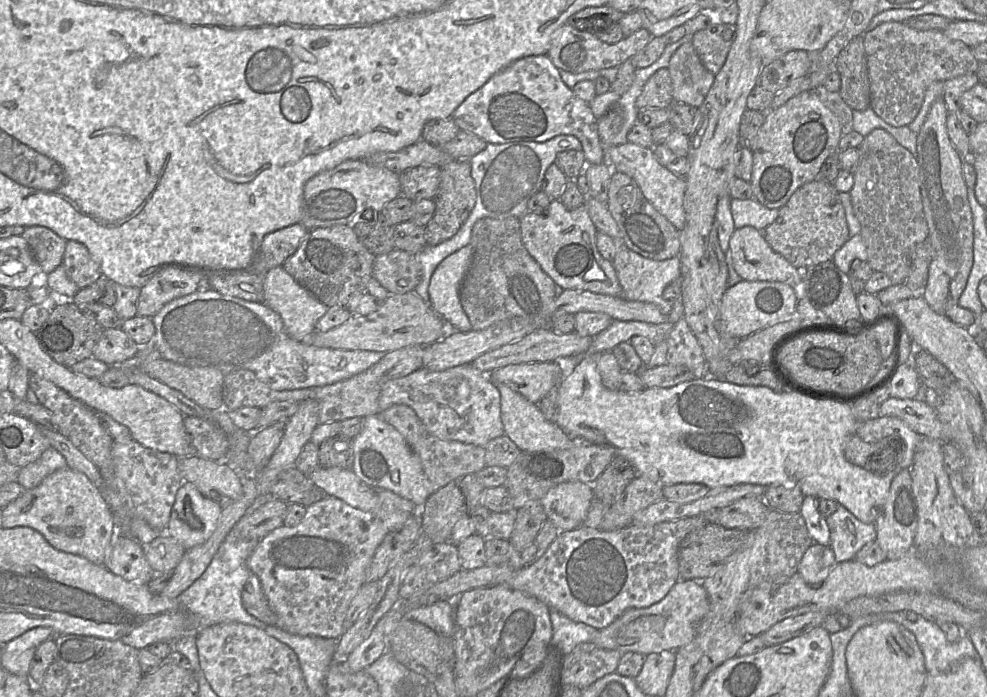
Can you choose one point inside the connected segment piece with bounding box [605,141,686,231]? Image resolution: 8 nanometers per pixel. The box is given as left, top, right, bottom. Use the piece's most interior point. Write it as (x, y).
(665, 190)

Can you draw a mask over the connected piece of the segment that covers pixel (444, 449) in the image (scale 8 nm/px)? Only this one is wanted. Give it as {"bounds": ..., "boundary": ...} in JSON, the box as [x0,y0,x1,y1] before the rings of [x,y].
{"bounds":[380,404,486,491],"boundary":[[[405,404],[392,405],[380,414],[387,423],[392,425],[405,438],[411,449],[419,456],[424,472],[434,491],[462,476],[476,474],[486,466],[486,451],[482,446],[454,440],[442,440],[433,436],[427,431],[416,412]]]}

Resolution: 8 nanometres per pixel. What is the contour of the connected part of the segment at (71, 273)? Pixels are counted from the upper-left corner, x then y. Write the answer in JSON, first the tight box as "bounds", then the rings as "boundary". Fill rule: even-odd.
{"bounds":[61,240,102,289],"boundary":[[[66,240],[61,265],[65,269],[67,277],[79,289],[89,286],[102,276],[100,266],[91,257],[87,248],[73,240]]]}

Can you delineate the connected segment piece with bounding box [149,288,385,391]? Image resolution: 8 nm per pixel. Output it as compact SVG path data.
M199 288L194 293L173 299L151 319L155 333L149 344L159 352L160 358L189 367L213 366L223 375L237 369L251 370L261 382L276 391L334 384L367 370L385 355L378 351L317 347L307 340L295 340L286 332L280 315L265 302L251 302L209 288Z

